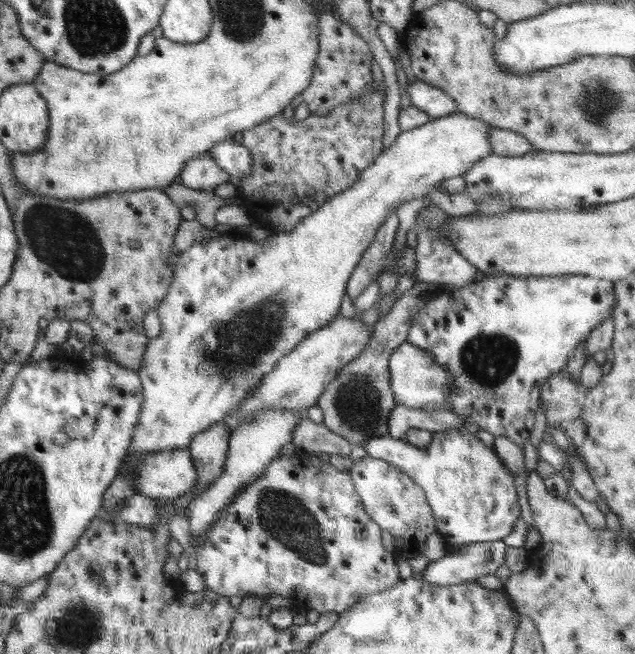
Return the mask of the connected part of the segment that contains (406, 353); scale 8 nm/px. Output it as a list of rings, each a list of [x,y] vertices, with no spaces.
[[[407,341],[399,344],[389,359],[390,385],[397,405],[410,408],[445,408],[446,400],[452,392],[454,374],[434,363],[429,350],[418,348]]]

